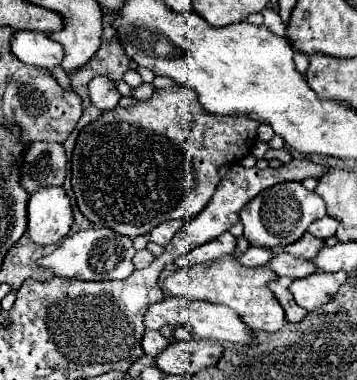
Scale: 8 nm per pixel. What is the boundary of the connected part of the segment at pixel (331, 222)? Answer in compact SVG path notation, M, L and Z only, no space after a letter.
M324 216L324 218L316 220L316 224L312 224L312 226L308 228L308 232L314 234L316 238L326 240L326 238L330 238L330 236L336 234L336 226L338 226L338 222L336 222L332 216Z

